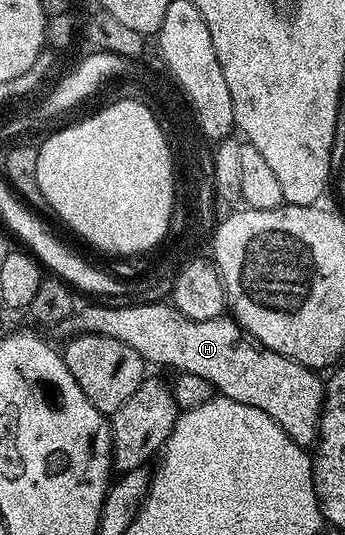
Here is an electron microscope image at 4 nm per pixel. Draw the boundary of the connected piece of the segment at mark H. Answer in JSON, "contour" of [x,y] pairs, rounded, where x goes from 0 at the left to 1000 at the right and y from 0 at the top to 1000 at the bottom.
{"contour":[[[397,563],[397,572],[255,572],[223,585],[214,594],[220,617],[246,624],[296,624],[330,628],[354,636],[354,643],[377,643],[388,658],[417,669],[420,679],[452,684],[501,684],[501,693],[562,697],[586,703],[620,723],[629,738],[678,748],[690,755],[725,755],[771,778],[783,778],[870,834],[901,836],[919,824],[928,807],[928,772],[939,761],[942,716],[930,701],[899,684],[878,684],[849,669],[817,665],[791,654],[768,654],[751,639],[733,636],[719,619],[670,591],[641,591],[620,598],[551,598],[551,591],[528,591],[510,574],[484,563],[458,564]]]}

